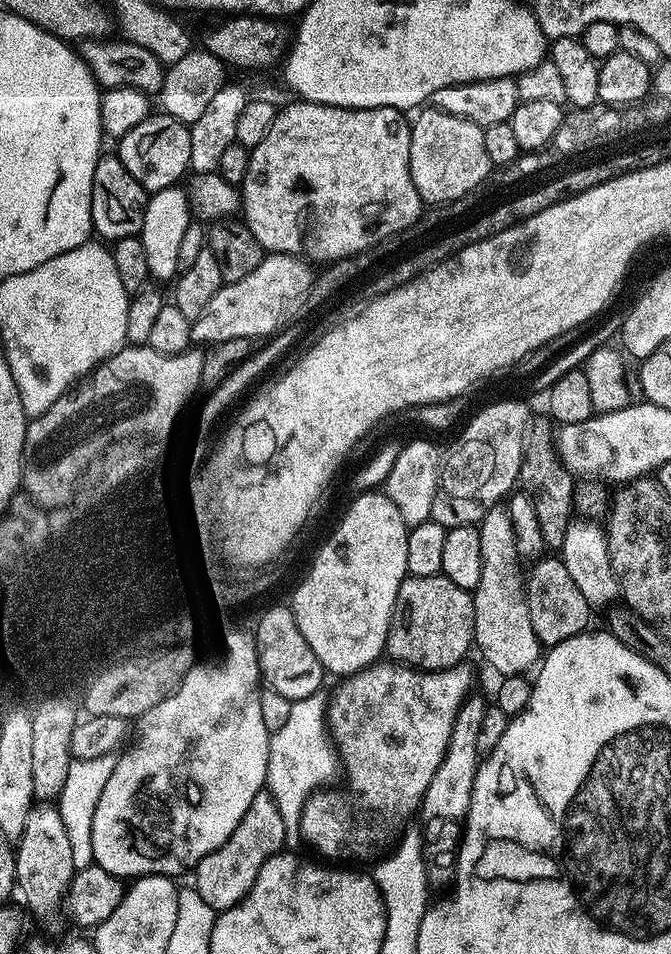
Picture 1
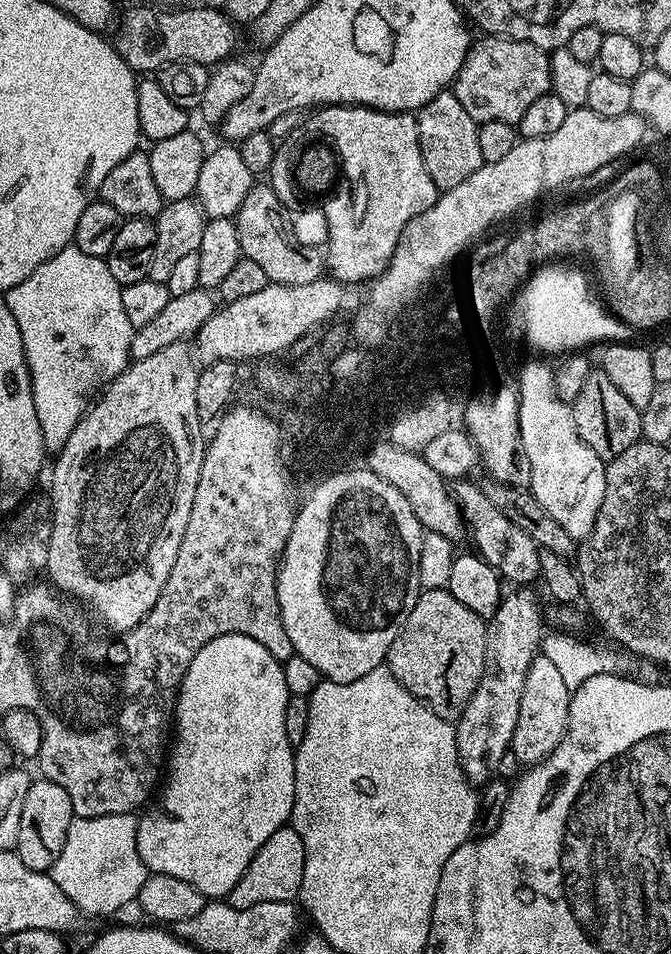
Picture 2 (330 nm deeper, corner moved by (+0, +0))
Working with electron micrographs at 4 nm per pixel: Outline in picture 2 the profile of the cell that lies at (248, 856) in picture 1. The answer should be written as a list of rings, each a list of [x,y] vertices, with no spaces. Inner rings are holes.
[[[290,826],[274,830],[274,834],[266,838],[262,850],[254,854],[250,866],[246,866],[234,890],[230,890],[226,903],[235,908],[245,908],[246,906],[258,906],[258,902],[295,901],[300,894],[302,870],[305,866],[306,850],[302,846],[302,838],[298,838],[298,834]]]

